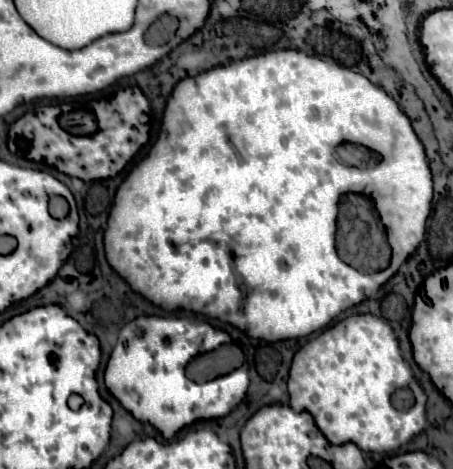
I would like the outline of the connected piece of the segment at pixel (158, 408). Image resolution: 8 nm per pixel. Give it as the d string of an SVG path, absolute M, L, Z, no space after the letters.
M138 317L124 325L118 335L106 365L106 387L138 421L150 423L170 439L194 421L228 415L244 399L248 389L246 365L202 385L192 383L184 375L184 367L192 357L229 342L231 337L228 333L214 329L204 321L180 317Z

